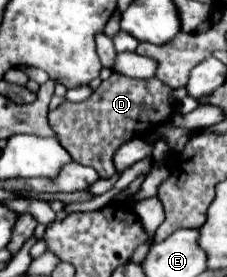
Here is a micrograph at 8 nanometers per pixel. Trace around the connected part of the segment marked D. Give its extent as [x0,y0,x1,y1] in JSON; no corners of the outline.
[48,73,176,179]

